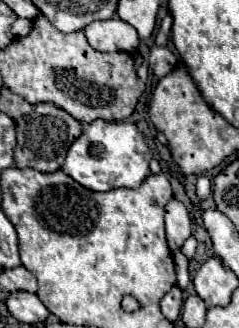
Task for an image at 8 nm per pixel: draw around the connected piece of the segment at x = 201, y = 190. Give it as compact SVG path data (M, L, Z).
M201 175L197 178L195 193L200 202L205 201L211 195L212 183L207 176Z

